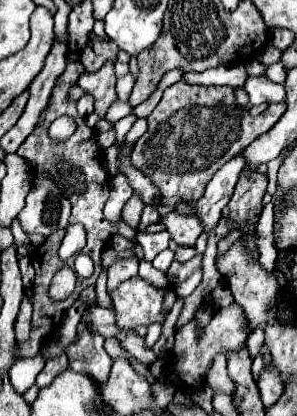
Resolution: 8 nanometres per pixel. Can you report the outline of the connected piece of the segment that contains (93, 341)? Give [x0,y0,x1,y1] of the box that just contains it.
[65,322,113,386]

